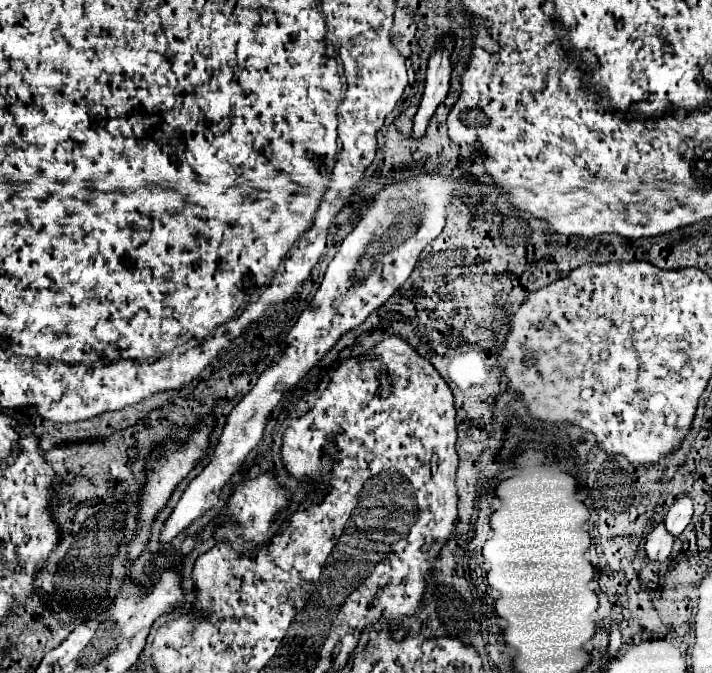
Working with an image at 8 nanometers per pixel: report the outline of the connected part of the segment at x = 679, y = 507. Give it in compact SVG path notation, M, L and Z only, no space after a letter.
M682 494L674 502L674 506L670 508L670 512L666 514L666 520L664 520L666 530L676 538L676 536L680 536L686 530L690 518L692 518L692 500L686 494Z

